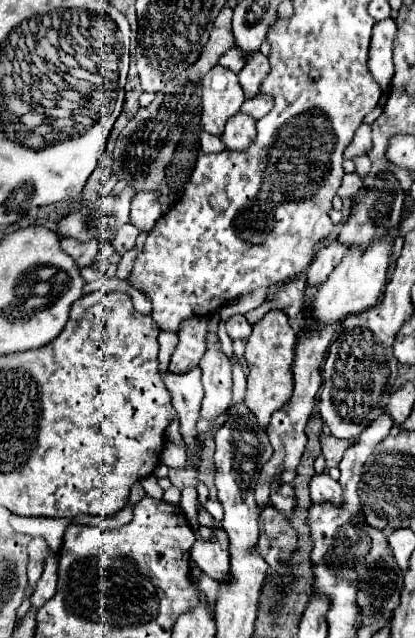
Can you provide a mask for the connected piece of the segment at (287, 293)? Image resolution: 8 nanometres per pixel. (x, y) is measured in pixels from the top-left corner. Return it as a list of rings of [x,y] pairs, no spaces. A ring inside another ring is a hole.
[[[295,278],[287,284],[283,284],[279,288],[279,292],[275,294],[273,300],[265,300],[259,308],[255,310],[249,310],[245,316],[249,318],[249,322],[257,322],[261,320],[261,316],[265,312],[269,312],[271,308],[277,308],[277,310],[283,310],[289,318],[299,318],[301,316],[301,310],[299,310],[299,294],[301,294],[301,300],[305,302],[305,280],[301,278]]]

